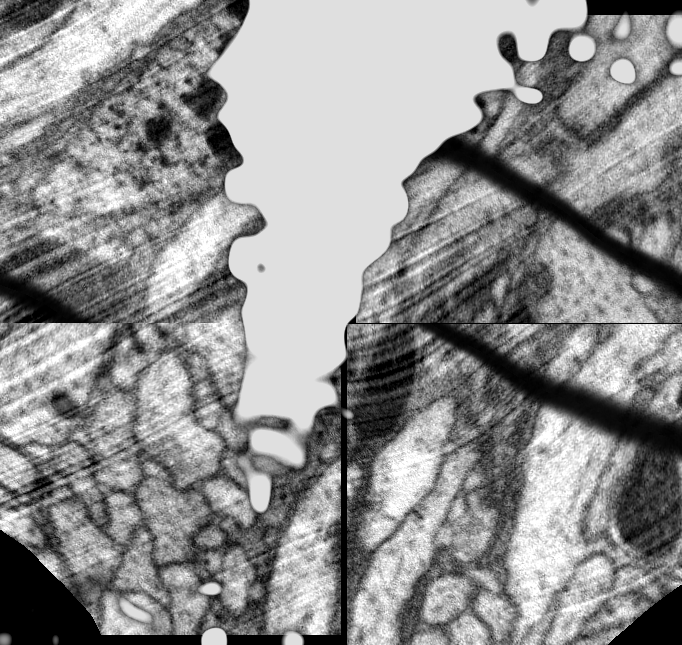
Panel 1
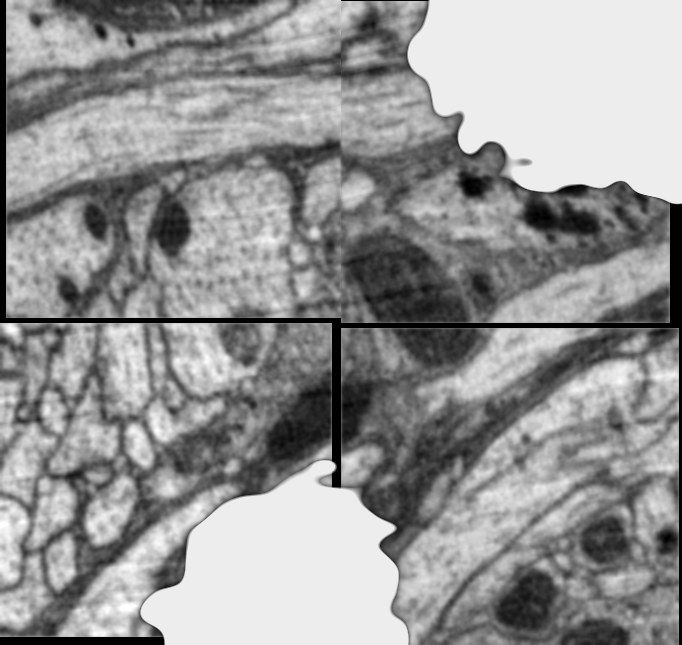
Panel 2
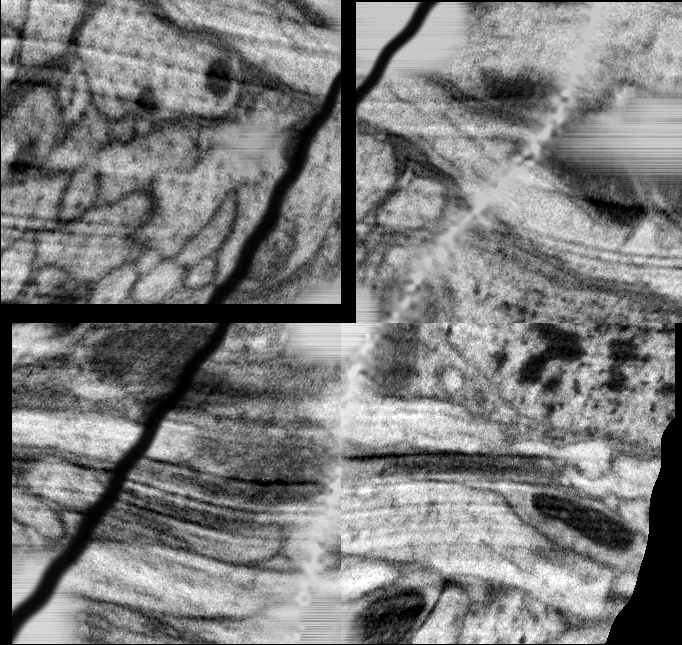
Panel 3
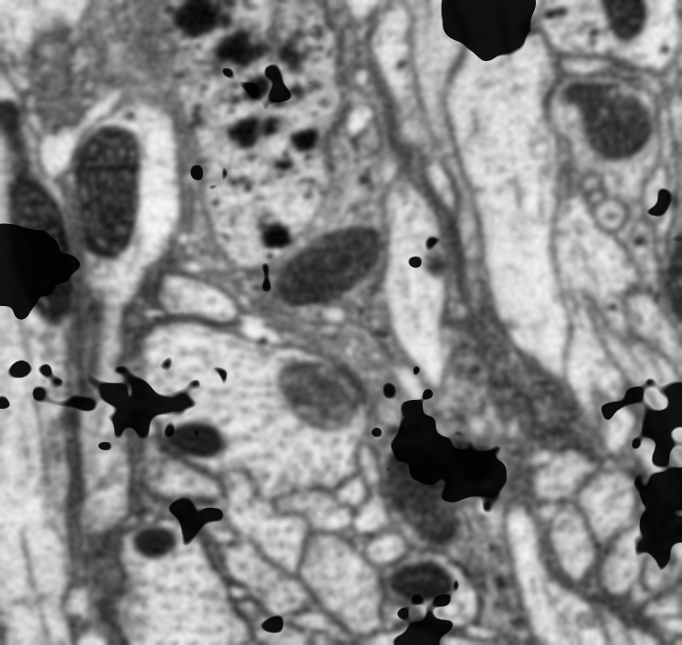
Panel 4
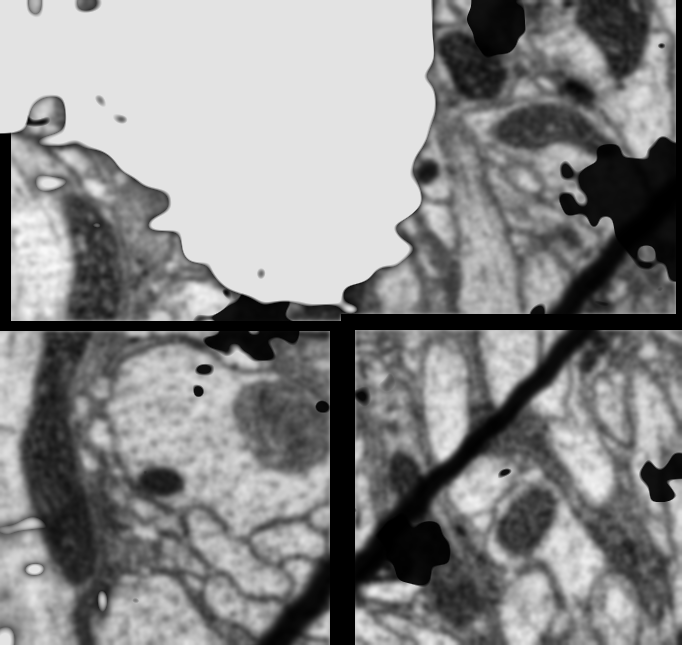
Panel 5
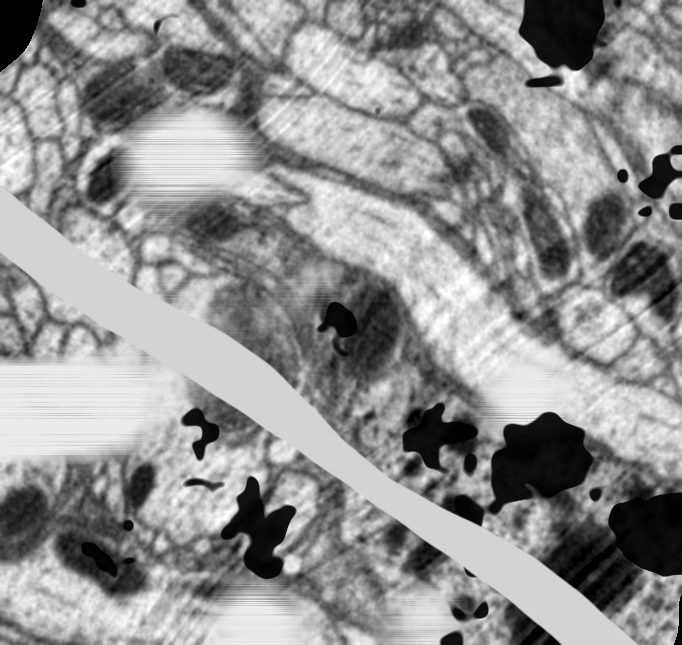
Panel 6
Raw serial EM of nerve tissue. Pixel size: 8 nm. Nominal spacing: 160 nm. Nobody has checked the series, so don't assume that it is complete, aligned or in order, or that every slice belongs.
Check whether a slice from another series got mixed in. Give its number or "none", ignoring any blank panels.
none

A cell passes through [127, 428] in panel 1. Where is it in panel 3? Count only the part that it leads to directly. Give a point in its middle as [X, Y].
[122, 168]

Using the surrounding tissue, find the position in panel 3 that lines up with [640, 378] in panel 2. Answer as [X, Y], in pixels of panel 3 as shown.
[512, 531]

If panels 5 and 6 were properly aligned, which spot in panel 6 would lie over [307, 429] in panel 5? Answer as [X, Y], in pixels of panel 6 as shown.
[254, 305]

